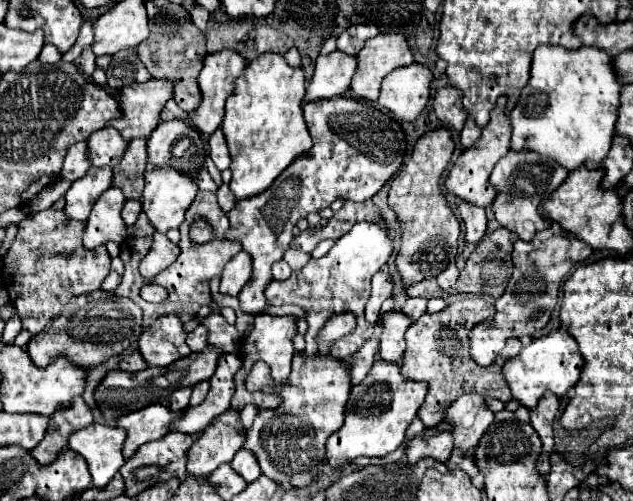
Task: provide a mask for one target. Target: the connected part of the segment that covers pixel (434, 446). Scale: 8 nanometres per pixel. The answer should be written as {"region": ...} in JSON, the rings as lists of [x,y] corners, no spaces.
{"region":[[[440,433],[434,437],[416,437],[410,441],[408,453],[406,453],[406,463],[416,465],[418,459],[424,457],[434,457],[442,463],[448,463],[450,453],[452,453],[452,435],[450,433]]]}

